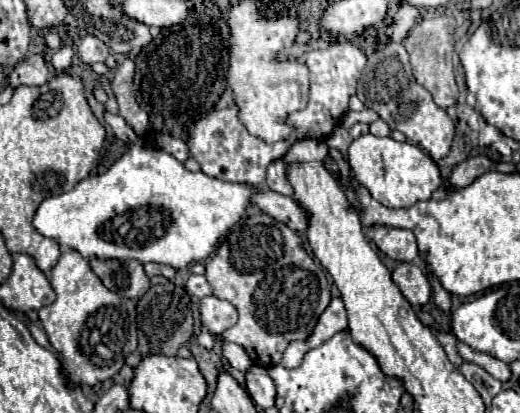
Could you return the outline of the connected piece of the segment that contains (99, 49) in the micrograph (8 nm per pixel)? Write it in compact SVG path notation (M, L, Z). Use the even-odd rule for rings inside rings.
M85 36L77 48L77 54L85 64L95 64L95 62L105 62L105 58L109 56L109 48L99 38Z

